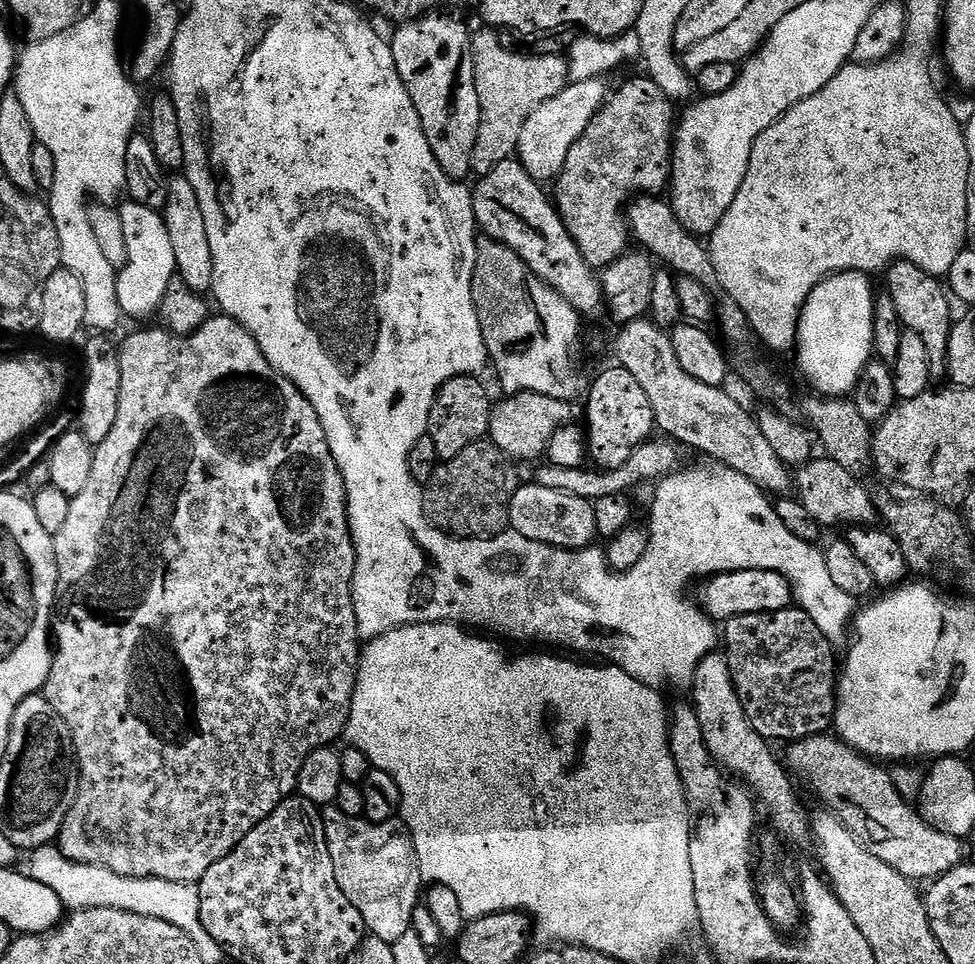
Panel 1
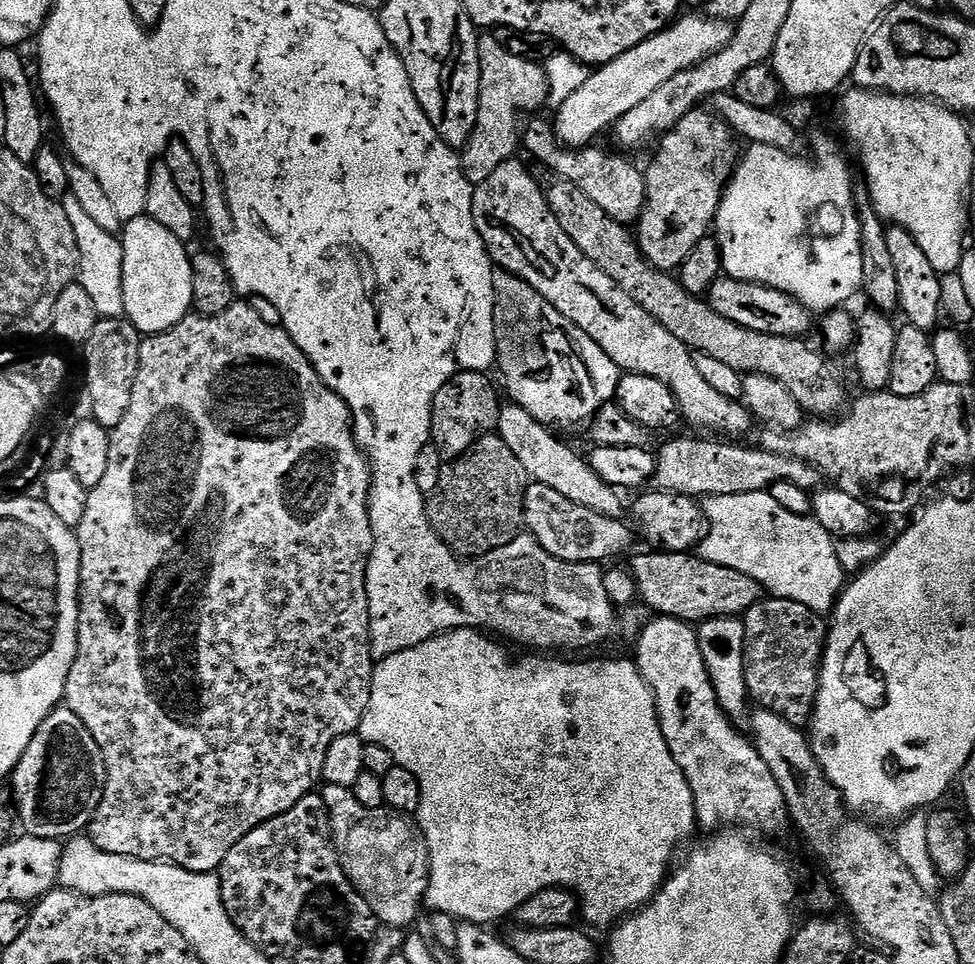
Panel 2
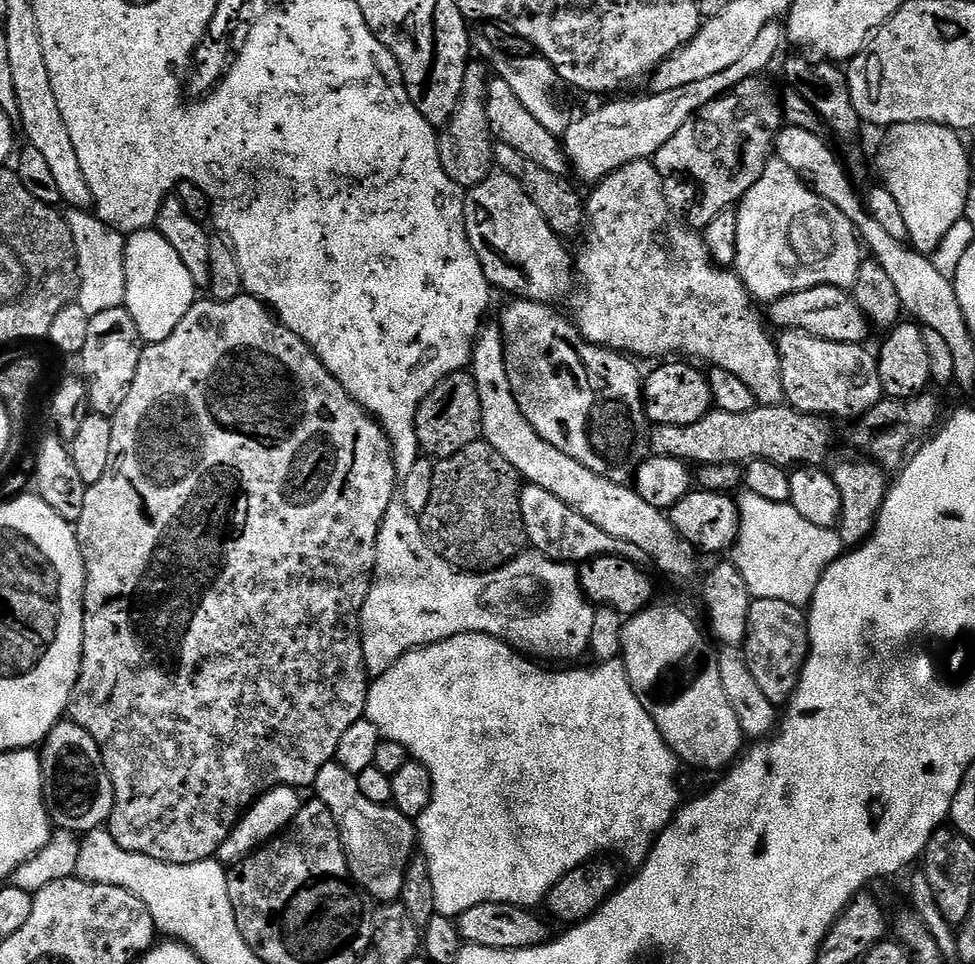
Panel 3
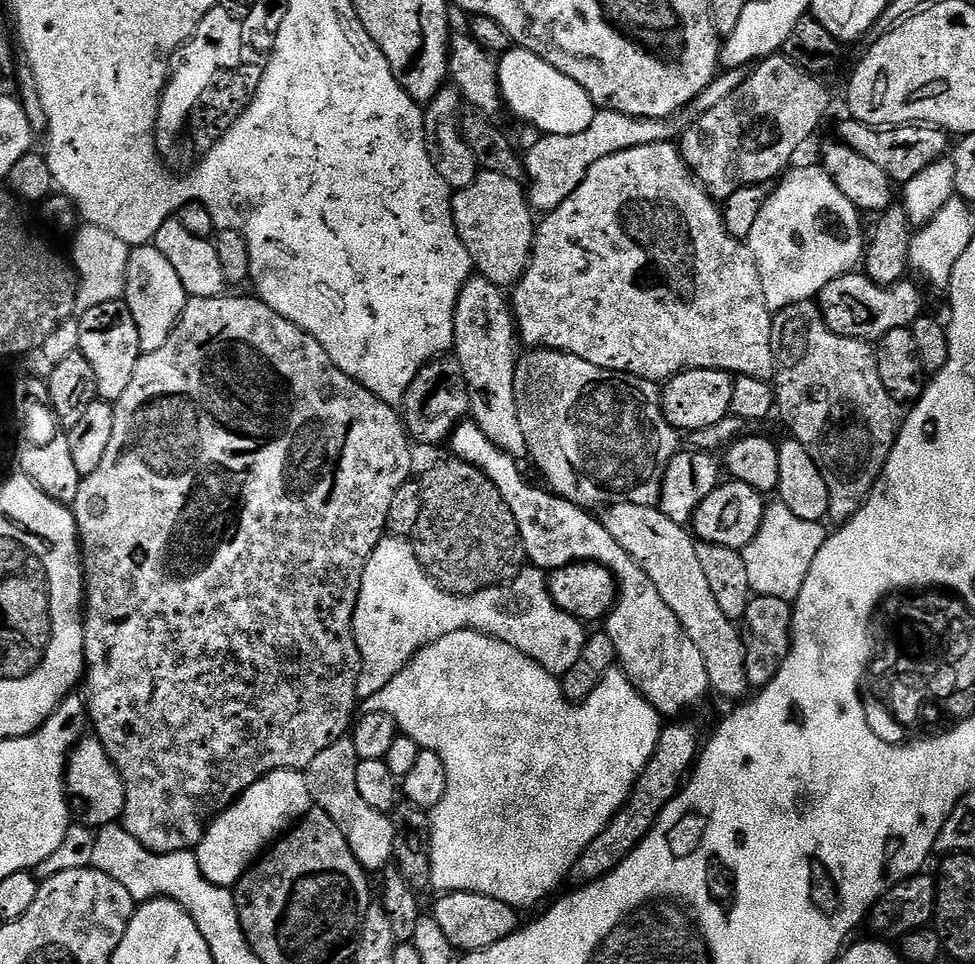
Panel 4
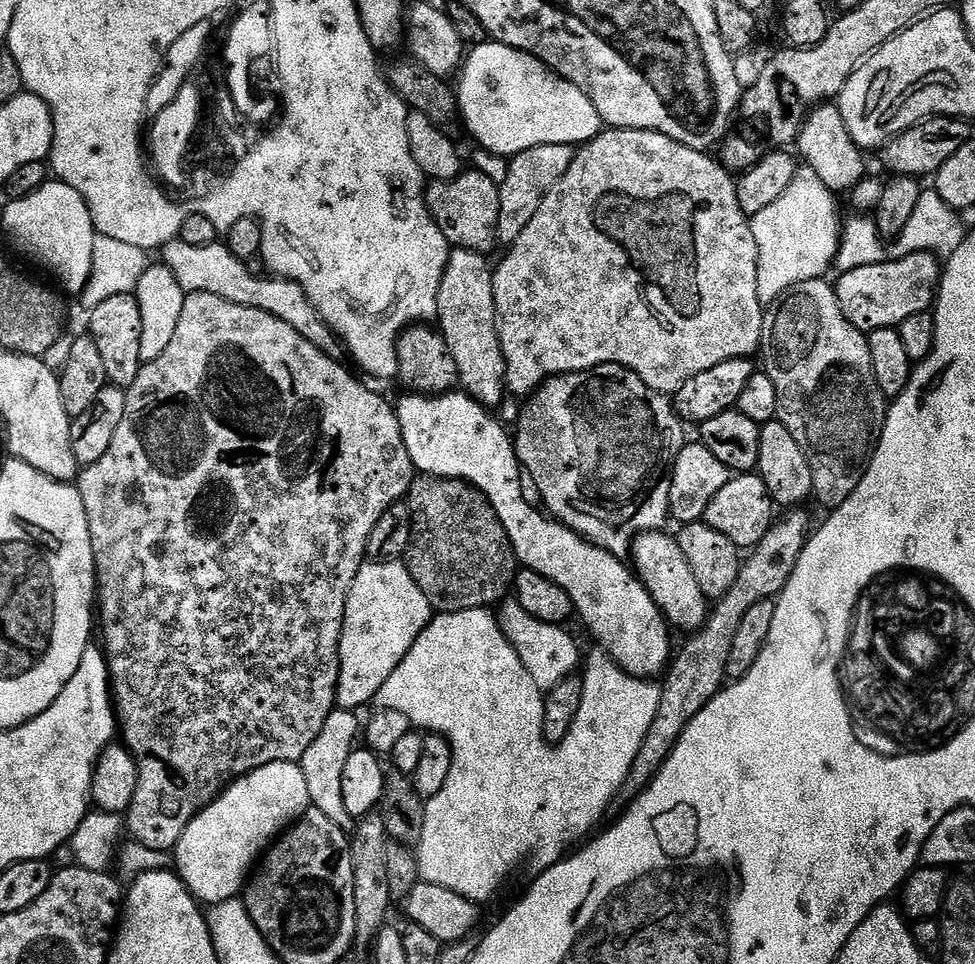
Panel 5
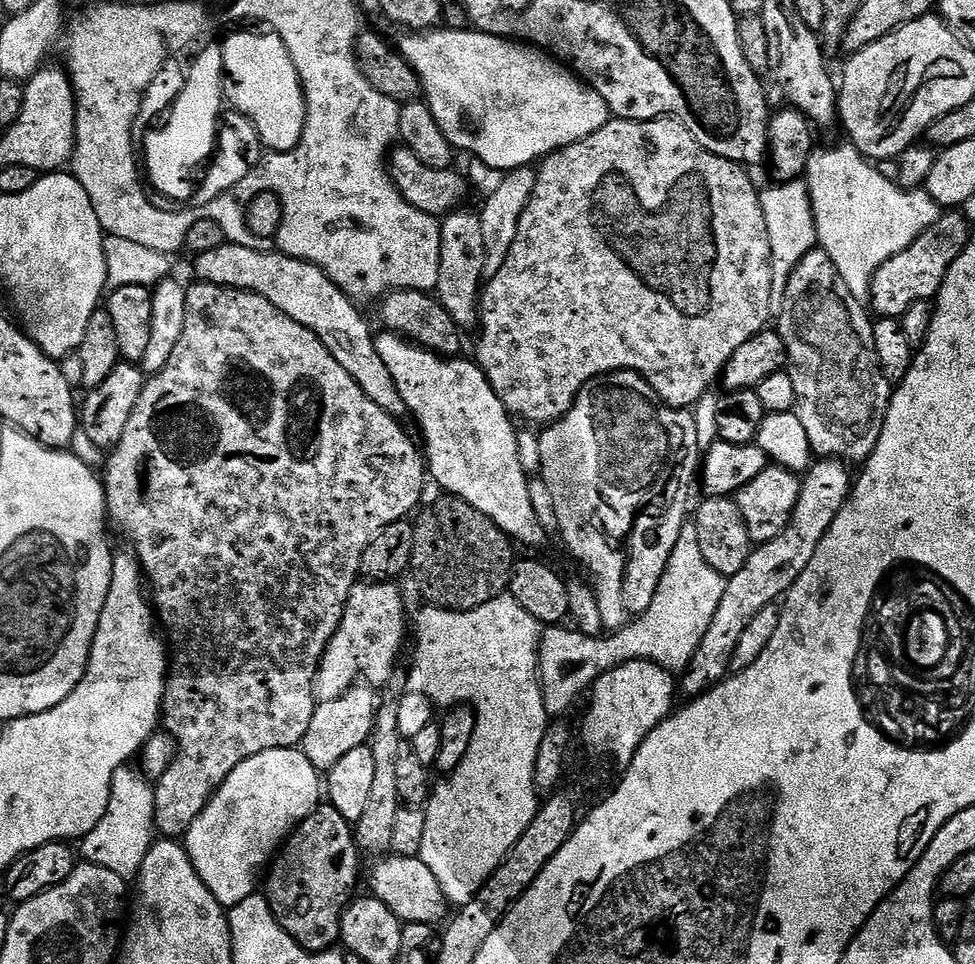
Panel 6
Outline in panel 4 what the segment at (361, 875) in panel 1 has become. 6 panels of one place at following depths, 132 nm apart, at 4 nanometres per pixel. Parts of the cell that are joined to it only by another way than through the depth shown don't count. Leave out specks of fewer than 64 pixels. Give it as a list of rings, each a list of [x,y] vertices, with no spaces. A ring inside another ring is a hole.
[[[350,738],[336,740],[326,746],[326,750],[322,750],[322,754],[314,758],[314,762],[310,762],[306,769],[306,779],[313,805],[330,814],[330,818],[334,818],[334,822],[340,825],[354,858],[358,858],[365,872],[380,874],[393,863],[395,828],[389,813],[379,812],[373,806],[368,806],[358,792],[355,774],[360,762]]]

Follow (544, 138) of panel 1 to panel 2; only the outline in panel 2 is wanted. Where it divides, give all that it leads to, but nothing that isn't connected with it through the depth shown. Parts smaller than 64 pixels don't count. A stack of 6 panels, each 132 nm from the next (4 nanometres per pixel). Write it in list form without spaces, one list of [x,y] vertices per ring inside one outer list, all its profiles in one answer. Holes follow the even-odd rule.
[[[704,14],[688,15],[692,16],[681,15],[663,32],[656,32],[646,42],[634,46],[634,50],[626,50],[626,54],[608,64],[599,65],[588,80],[582,82],[582,86],[578,86],[570,98],[566,98],[566,102],[558,105],[555,109],[554,133],[565,149],[589,147],[603,128],[611,129],[617,120],[630,114],[638,102],[646,102],[646,98],[650,98],[658,86],[670,82],[674,74],[690,70],[728,44],[734,31],[729,21],[713,20]]]

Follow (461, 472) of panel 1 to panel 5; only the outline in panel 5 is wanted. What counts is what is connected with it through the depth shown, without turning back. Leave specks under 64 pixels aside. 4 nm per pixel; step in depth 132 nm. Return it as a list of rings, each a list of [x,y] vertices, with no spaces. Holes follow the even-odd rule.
[[[425,475],[410,489],[412,506],[412,544],[406,553],[406,563],[412,577],[437,609],[461,612],[471,608],[492,608],[513,591],[518,571],[516,547],[491,501],[478,488],[465,480],[448,480],[444,476]]]

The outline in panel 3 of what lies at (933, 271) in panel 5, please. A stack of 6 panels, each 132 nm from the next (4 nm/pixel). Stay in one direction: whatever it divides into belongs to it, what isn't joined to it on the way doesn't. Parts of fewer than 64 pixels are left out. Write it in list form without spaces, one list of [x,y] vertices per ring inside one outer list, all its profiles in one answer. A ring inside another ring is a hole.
[[[814,286],[801,292],[791,292],[788,296],[780,296],[767,305],[767,319],[772,319],[771,327],[776,330],[797,328],[806,330],[806,334],[816,336],[819,340],[830,342],[842,342],[843,344],[865,343],[868,336],[870,321],[868,316],[858,306],[858,302],[852,297],[851,291],[846,288],[834,286]]]

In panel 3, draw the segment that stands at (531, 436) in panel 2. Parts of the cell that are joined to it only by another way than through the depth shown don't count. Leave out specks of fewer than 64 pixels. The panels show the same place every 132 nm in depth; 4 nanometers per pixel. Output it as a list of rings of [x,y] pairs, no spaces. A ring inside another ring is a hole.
[[[488,322],[481,327],[476,336],[476,345],[472,351],[470,371],[476,379],[478,398],[482,402],[482,436],[488,441],[514,470],[528,484],[537,484],[542,490],[550,490],[554,498],[566,502],[582,518],[594,522],[610,538],[622,538],[622,542],[630,542],[630,546],[638,546],[642,554],[656,563],[660,572],[668,576],[677,576],[680,580],[688,580],[692,576],[692,560],[689,549],[679,534],[674,530],[671,519],[661,509],[650,506],[646,498],[636,493],[635,487],[628,484],[615,484],[594,470],[586,470],[582,462],[574,462],[562,450],[550,446],[526,422],[518,402],[514,398],[514,390],[510,390],[510,378],[506,378],[506,358],[504,357],[504,339],[500,333],[500,325]]]

